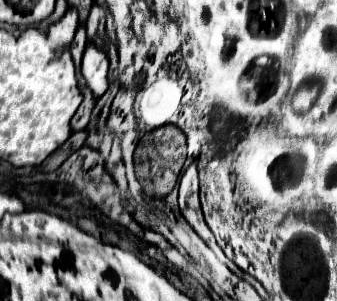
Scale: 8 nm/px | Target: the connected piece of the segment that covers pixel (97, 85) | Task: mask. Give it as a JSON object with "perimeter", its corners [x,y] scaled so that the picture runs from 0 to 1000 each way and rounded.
{"perimeter":[[[261,143],[249,169],[243,249],[279,309],[279,329],[297,329],[320,296],[320,189],[291,156],[273,156],[273,143]]]}

